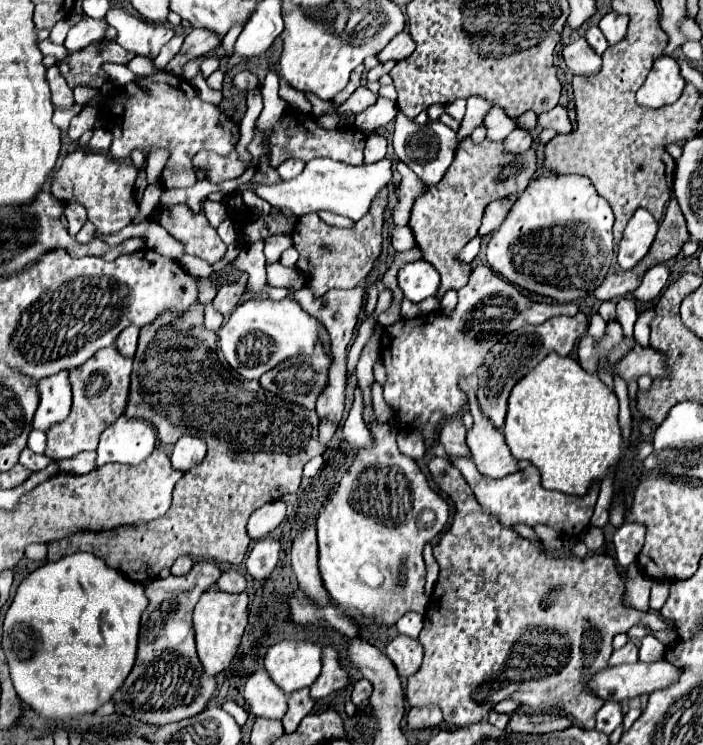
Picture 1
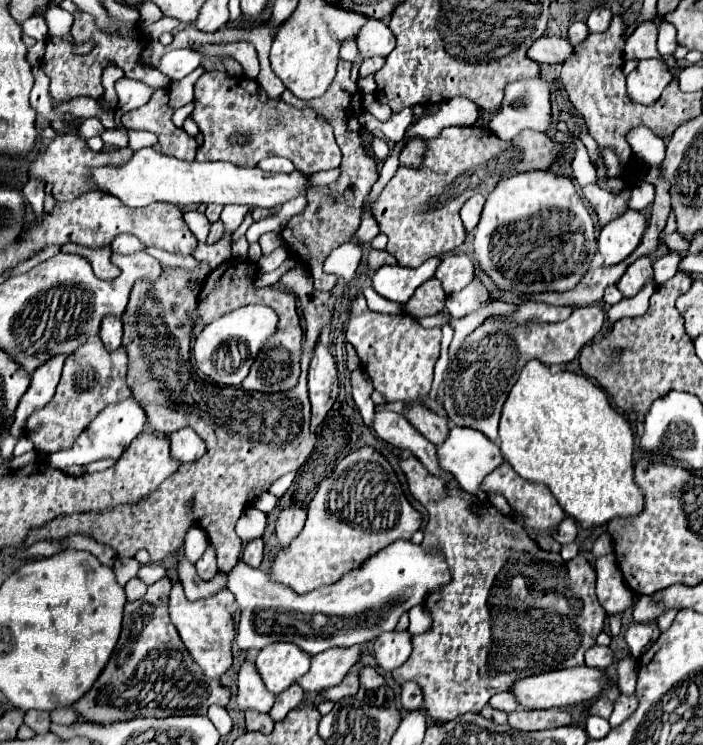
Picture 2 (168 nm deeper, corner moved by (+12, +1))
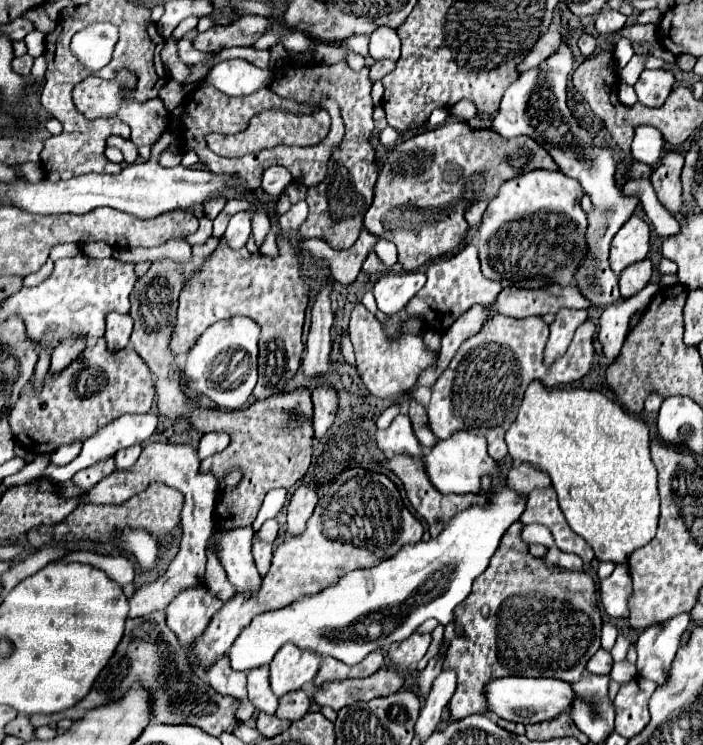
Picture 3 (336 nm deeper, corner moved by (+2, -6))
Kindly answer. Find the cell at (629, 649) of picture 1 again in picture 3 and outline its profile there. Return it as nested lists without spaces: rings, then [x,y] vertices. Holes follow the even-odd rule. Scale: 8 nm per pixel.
[[[598,649],[598,653],[588,661],[586,669],[594,675],[610,675],[610,669],[612,669],[612,655],[604,649]]]

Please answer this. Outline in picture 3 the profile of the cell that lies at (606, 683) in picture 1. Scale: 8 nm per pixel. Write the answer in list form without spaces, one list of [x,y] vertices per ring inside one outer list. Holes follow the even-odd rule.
[[[506,677],[498,681],[490,681],[486,687],[486,697],[490,701],[490,713],[514,721],[514,723],[542,723],[566,713],[574,699],[576,691],[568,681],[560,679],[544,679],[544,677]]]

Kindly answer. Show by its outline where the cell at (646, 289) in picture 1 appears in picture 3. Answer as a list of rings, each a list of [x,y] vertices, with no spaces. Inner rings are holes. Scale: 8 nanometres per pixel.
[[[644,259],[644,261],[638,261],[630,267],[626,267],[620,275],[620,295],[622,295],[622,299],[628,299],[628,297],[634,297],[636,293],[640,293],[652,277],[652,269],[654,269],[654,265],[652,265],[650,259]]]

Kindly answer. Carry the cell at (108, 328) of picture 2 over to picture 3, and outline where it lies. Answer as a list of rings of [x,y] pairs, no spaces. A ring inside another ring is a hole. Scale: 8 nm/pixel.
[[[110,313],[106,317],[106,343],[112,353],[124,349],[130,341],[132,335],[132,319],[128,315],[120,313]]]

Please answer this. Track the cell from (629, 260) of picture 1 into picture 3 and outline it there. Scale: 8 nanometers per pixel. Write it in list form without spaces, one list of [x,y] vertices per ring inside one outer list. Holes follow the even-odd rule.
[[[632,215],[612,239],[610,267],[616,275],[620,275],[628,265],[646,259],[648,251],[650,251],[650,225],[644,219]]]

